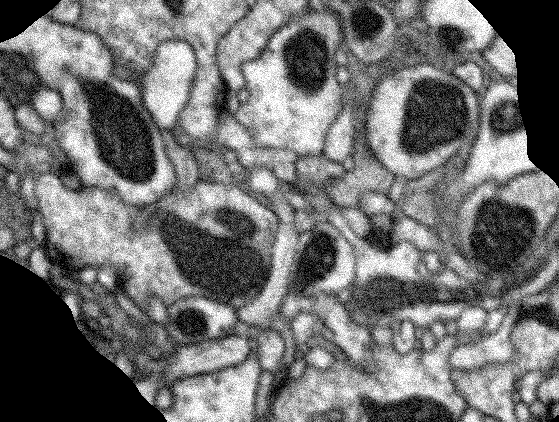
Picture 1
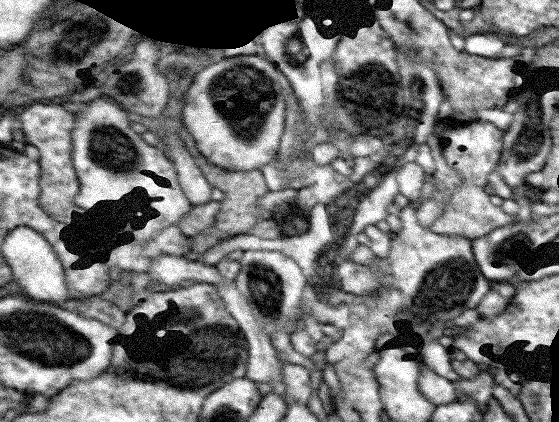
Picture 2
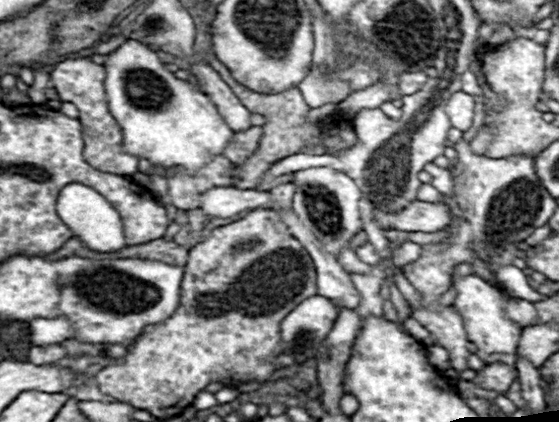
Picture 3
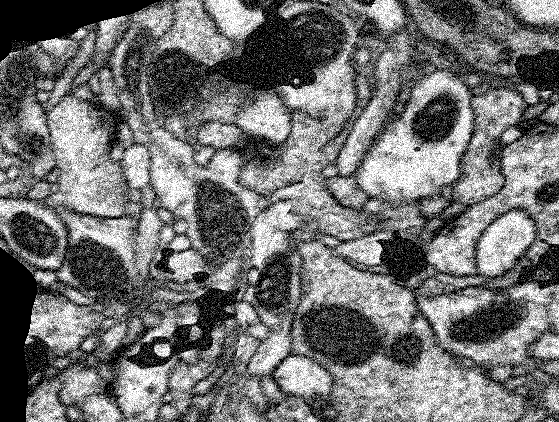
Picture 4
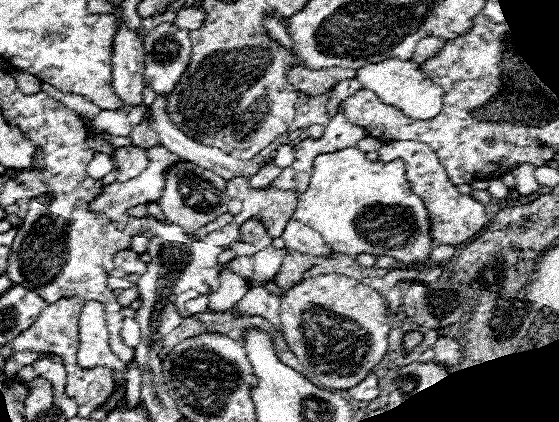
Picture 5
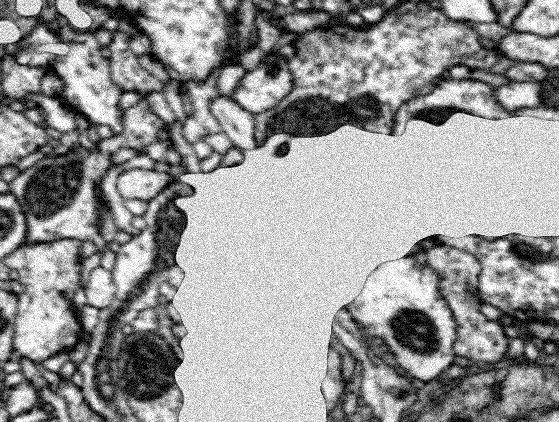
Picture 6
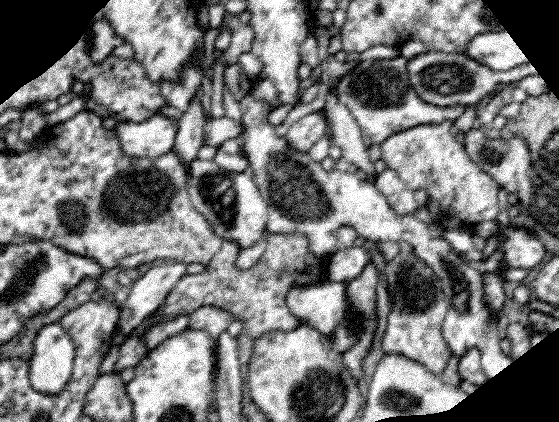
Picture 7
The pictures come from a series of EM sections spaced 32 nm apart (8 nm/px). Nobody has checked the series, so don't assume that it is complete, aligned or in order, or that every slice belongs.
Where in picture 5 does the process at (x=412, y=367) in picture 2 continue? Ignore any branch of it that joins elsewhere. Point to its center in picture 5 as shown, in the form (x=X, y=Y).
(x=11, y=149)

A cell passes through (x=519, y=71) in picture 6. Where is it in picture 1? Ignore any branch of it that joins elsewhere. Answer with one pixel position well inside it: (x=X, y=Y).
(x=26, y=116)

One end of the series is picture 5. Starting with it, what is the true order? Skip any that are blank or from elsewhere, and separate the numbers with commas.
5, 1, 2, 3, 6, 4, 7

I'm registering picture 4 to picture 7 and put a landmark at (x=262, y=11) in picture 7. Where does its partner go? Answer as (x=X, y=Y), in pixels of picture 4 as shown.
(x=152, y=392)

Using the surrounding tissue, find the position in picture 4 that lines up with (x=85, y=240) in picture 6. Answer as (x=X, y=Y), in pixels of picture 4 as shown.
(x=126, y=215)

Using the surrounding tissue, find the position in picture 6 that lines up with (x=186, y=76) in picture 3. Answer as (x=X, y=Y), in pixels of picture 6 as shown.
(x=371, y=339)

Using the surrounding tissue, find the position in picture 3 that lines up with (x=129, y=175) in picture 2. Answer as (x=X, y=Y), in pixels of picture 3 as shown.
(x=169, y=115)

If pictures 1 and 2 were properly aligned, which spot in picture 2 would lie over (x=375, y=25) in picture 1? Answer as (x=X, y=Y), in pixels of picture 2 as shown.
(x=138, y=80)

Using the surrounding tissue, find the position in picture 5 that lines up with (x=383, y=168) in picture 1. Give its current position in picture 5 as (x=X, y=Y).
(x=297, y=283)

